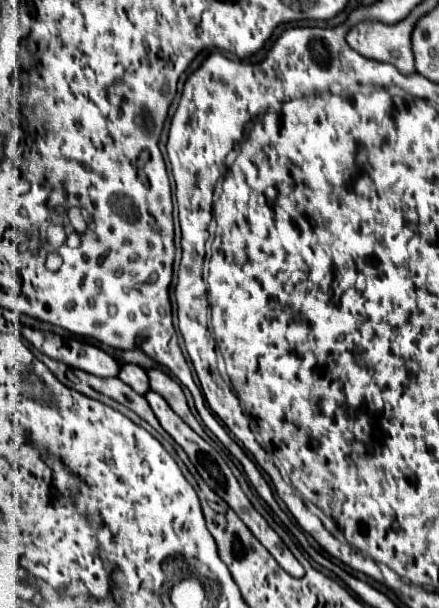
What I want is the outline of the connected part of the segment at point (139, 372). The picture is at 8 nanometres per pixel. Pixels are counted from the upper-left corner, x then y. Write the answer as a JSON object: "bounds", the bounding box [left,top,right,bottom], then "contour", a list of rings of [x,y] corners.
{"bounds":[118,363,150,395],"contour":[[[124,363],[118,375],[124,383],[128,383],[136,393],[146,395],[150,391],[150,379],[146,377],[146,371],[140,365],[132,365],[132,363]]]}

